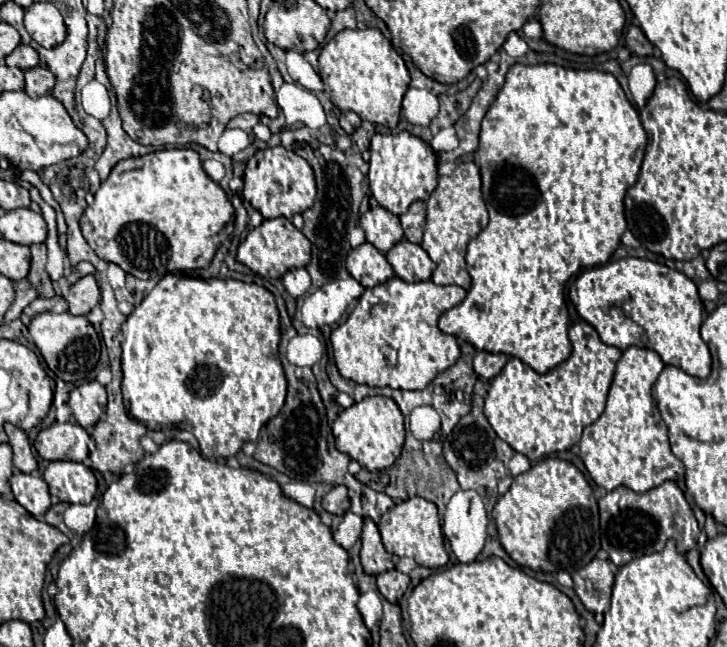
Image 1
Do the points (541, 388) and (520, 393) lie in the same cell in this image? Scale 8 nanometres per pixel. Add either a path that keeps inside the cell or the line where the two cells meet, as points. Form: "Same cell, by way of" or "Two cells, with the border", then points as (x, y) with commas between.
Same cell, by way of (538, 394)

